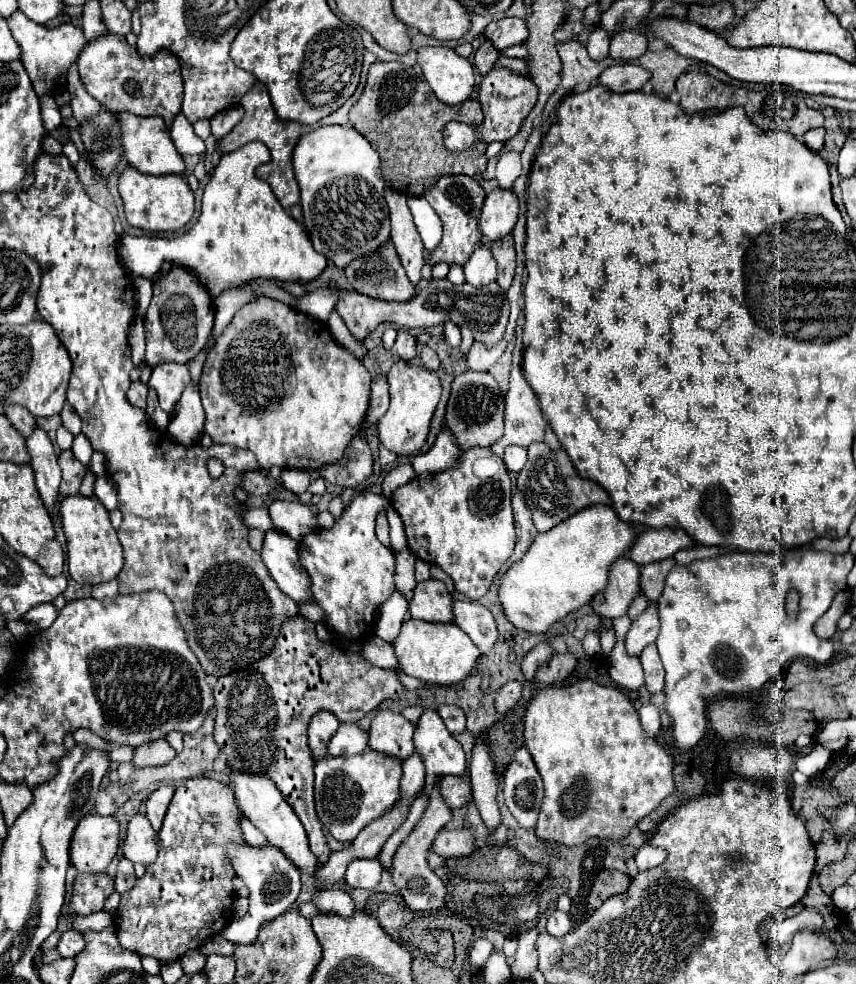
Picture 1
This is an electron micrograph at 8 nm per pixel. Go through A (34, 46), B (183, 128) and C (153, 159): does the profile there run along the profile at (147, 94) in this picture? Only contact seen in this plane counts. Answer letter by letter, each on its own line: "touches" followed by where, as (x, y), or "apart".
A: touches (80, 52)
B: touches (174, 120)
C: touches (145, 116)

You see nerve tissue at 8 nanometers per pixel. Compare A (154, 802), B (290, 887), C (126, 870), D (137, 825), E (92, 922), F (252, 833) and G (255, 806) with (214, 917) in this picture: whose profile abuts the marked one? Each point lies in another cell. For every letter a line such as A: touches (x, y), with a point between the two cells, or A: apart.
A: touches (167, 808)
B: touches (228, 856)
C: touches (130, 888)
D: touches (157, 851)
E: touches (113, 920)
F: touches (240, 827)
G: touches (234, 798)

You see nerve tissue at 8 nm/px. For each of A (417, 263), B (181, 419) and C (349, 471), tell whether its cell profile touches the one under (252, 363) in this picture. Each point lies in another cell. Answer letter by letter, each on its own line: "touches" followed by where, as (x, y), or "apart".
A: apart
B: touches (202, 407)
C: touches (342, 454)

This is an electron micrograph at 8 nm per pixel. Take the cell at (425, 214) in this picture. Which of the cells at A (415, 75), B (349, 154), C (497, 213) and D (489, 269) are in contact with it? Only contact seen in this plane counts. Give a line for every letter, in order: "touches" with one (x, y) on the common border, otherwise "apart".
A: touches (415, 195)
B: apart
C: apart
D: apart

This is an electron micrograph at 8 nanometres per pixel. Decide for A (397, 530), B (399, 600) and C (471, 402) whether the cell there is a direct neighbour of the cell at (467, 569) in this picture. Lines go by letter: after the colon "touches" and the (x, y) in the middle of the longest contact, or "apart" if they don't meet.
A: touches (402, 524)
B: apart
C: touches (476, 446)

